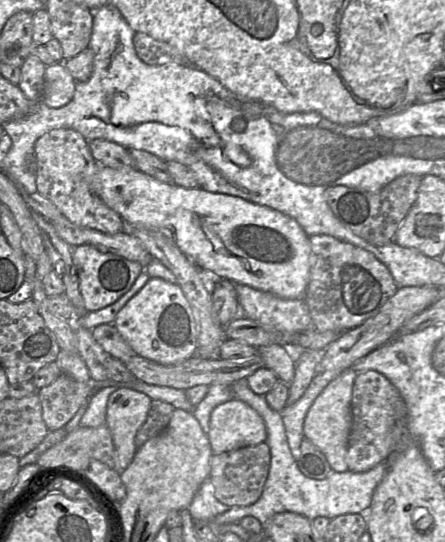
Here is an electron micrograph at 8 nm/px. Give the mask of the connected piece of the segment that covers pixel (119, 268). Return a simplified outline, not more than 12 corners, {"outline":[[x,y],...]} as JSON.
{"outline":[[91,245],[72,248],[84,309],[116,302],[143,266]]}

